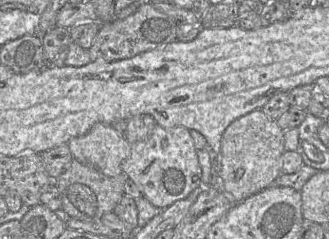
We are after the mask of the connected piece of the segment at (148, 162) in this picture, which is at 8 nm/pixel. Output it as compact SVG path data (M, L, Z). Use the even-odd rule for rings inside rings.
M155 124L145 140L131 144L129 156L123 161L121 168L128 180L138 187L142 196L155 207L162 209L186 198L201 183L202 169L197 149L185 127L165 128Z

